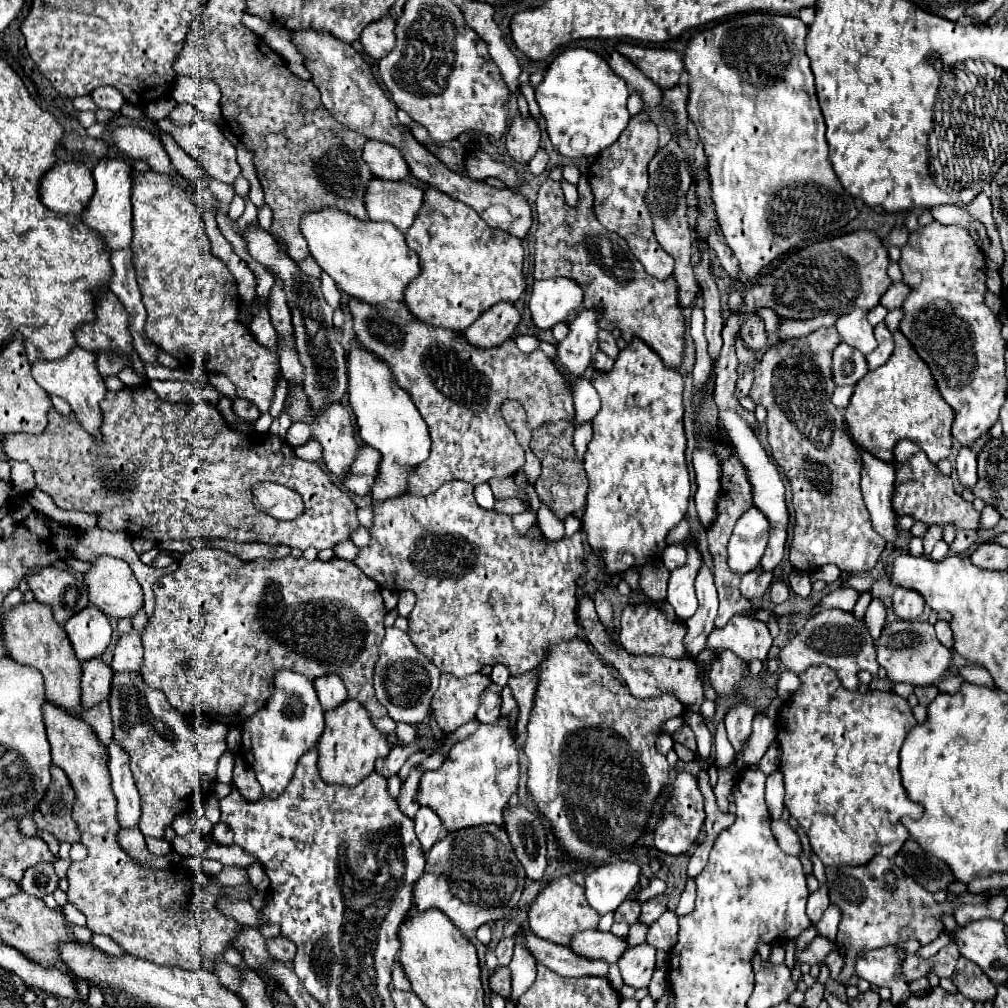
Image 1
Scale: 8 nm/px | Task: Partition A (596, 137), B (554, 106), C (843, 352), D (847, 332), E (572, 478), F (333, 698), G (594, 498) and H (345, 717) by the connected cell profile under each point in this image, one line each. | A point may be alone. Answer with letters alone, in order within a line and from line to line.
A B
C
D
E
F
G
H

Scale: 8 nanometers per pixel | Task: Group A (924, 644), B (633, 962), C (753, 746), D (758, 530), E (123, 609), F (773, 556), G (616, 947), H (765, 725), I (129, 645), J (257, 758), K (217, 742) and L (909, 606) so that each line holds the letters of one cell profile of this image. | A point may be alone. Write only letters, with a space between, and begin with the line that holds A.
A
B
C H
D
E
F
G
I
J
K
L

